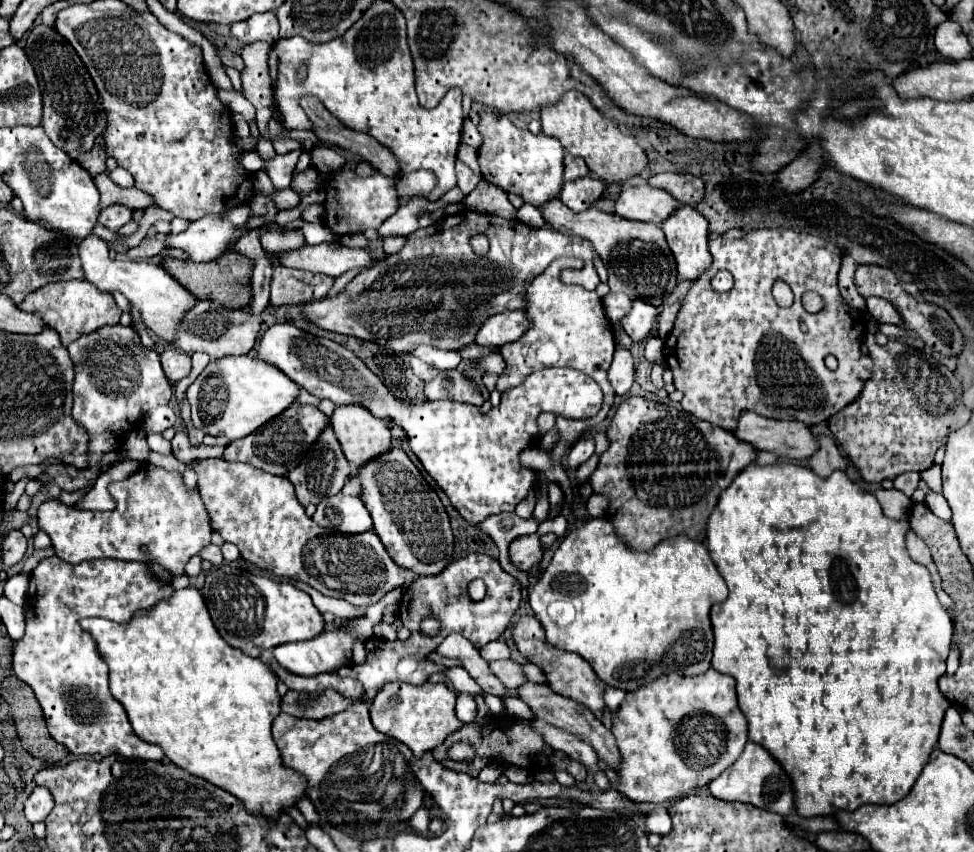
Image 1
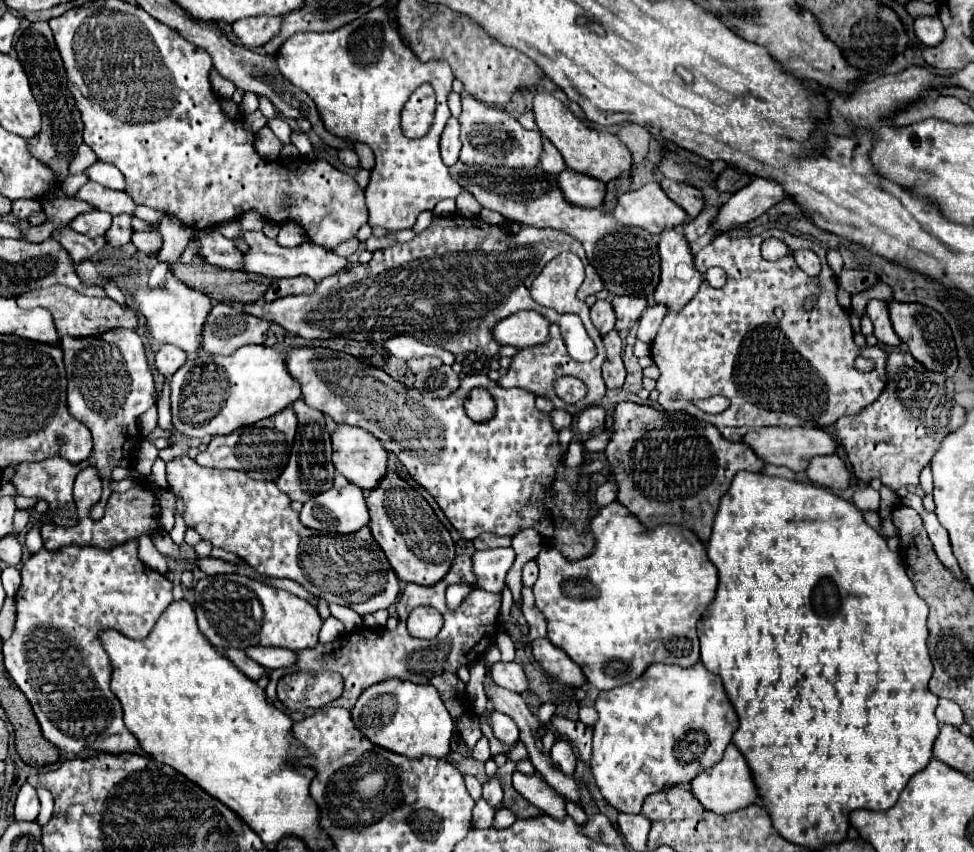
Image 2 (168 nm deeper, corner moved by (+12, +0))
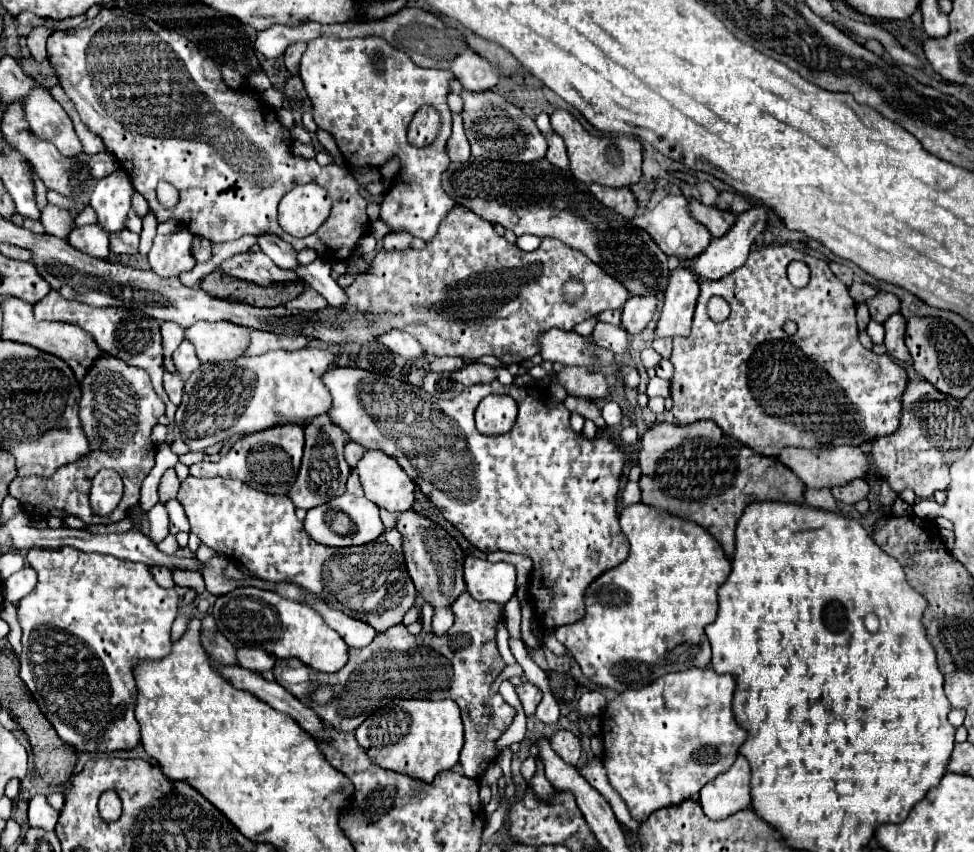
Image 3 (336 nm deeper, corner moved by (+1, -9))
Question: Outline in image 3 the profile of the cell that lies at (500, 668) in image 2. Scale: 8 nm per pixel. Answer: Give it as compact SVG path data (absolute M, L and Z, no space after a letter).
M526 682L526 684L520 684L520 686L516 688L516 692L518 692L518 698L520 698L520 702L522 702L522 708L524 708L526 716L532 716L534 710L536 710L536 706L538 706L540 700L542 700L542 690L540 690L536 684Z

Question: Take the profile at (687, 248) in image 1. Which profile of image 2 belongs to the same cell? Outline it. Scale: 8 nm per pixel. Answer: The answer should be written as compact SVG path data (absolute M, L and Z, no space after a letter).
M671 227L661 233L659 255L661 281L653 299L657 303L665 303L669 309L681 309L681 305L699 291L703 275L695 269L689 243L679 227Z

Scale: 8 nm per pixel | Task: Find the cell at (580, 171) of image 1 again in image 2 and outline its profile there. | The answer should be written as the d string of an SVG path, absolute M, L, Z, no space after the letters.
M543 139L543 155L541 155L541 167L551 173L551 175L559 175L561 171L567 169L561 153L553 147L553 143L549 139Z

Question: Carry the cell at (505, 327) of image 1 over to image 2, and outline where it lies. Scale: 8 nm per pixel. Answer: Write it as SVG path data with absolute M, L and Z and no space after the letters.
M521 311L501 319L493 327L491 335L499 345L525 347L545 341L547 331L549 331L549 323L545 321L543 315L539 315L537 311Z

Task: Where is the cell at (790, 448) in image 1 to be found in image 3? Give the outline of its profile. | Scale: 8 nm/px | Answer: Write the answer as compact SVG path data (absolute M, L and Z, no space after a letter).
M838 446L838 448L788 448L782 450L778 456L780 462L784 462L794 474L808 486L808 488L834 488L834 486L846 486L852 480L866 480L868 478L868 458L860 448L852 446Z

